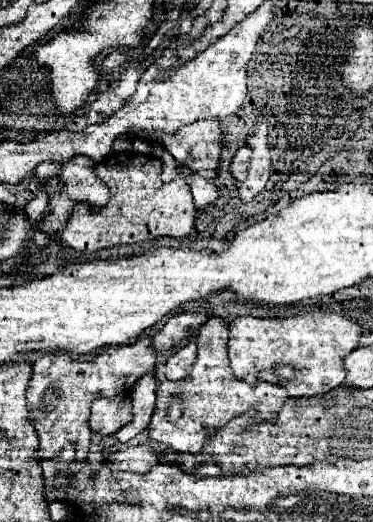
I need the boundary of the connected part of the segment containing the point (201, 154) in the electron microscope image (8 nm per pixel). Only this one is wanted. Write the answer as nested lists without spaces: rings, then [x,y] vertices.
[[[221,119],[195,121],[191,125],[181,127],[175,135],[165,135],[165,139],[161,139],[161,143],[177,161],[187,163],[203,179],[213,181],[217,177],[217,169],[219,169],[219,163],[221,163],[221,149],[225,145],[225,133],[223,133],[223,127],[221,127]]]

